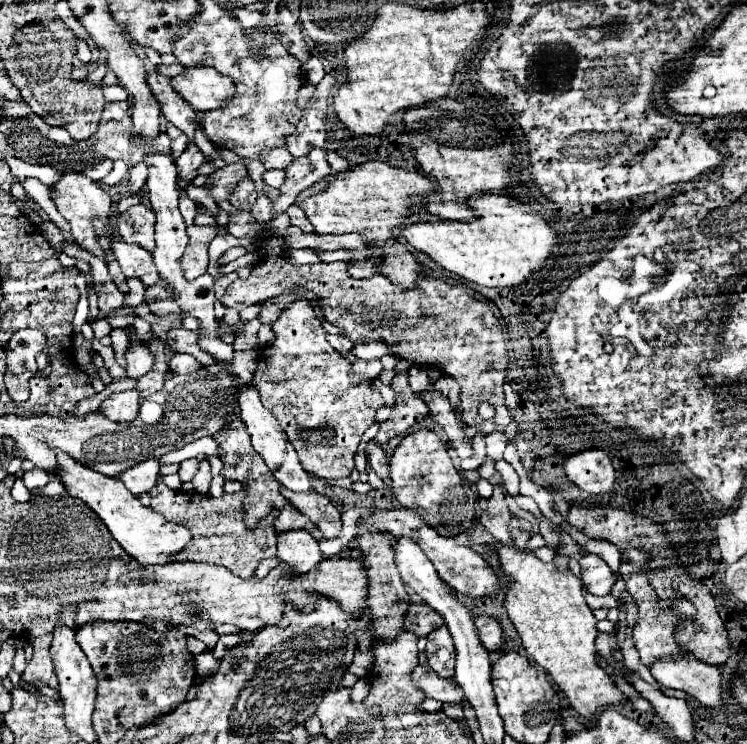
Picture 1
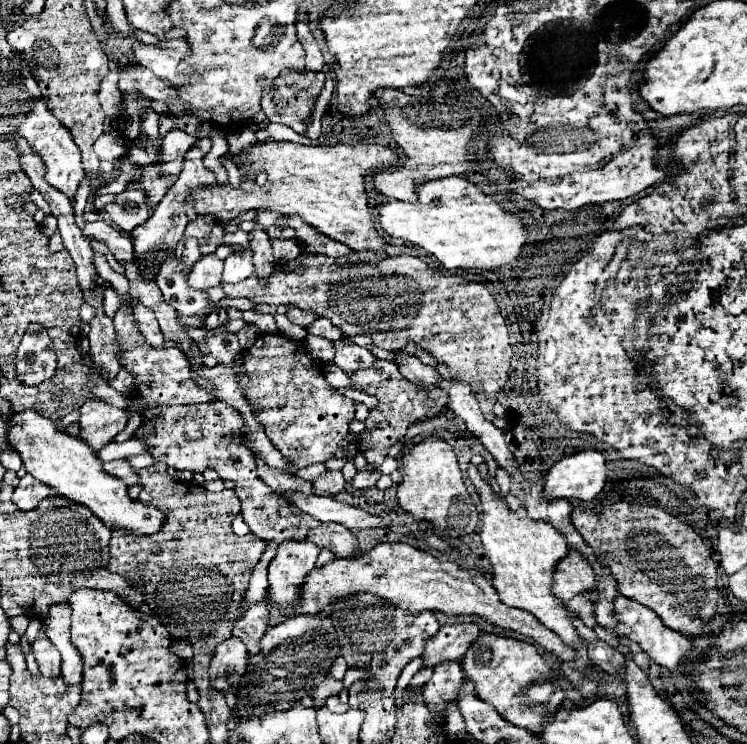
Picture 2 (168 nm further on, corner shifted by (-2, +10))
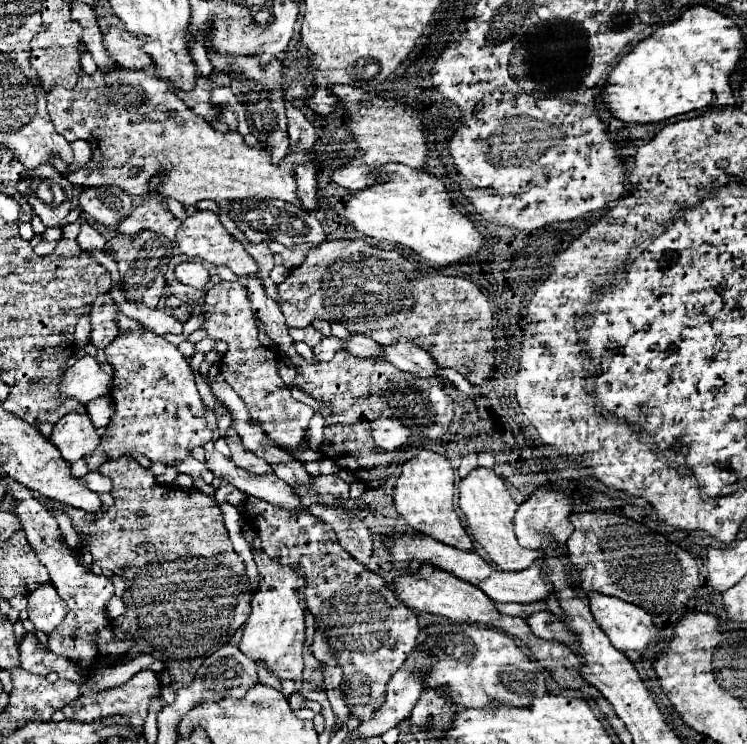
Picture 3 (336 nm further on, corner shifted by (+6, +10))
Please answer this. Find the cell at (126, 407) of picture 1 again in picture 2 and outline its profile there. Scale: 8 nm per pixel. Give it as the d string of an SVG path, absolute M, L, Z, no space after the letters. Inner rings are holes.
M90 399L82 405L80 417L76 421L82 441L86 441L94 451L114 441L114 437L126 427L128 411L114 409L100 399Z

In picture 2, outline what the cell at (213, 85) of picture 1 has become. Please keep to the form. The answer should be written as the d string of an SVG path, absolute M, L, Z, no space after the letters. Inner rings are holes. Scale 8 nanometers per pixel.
M162 39L156 45L146 45L140 41L132 43L132 53L140 65L150 69L156 77L172 83L174 87L182 85L190 75L180 75L174 71L174 65L178 65L180 59L188 57L190 47L182 39Z

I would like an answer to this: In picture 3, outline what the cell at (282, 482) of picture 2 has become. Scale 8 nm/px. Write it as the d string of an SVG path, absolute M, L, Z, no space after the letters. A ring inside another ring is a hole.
M231 426L223 435L225 440L228 440L228 445L232 452L233 462L240 468L248 471L249 473L262 475L273 473L273 469L263 459L257 457L255 454L246 451L242 447L242 439L238 435L232 435L229 437L229 432L236 432Z

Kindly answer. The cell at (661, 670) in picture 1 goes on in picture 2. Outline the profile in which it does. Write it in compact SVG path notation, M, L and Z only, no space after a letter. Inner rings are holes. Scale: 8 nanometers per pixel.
M616 595L616 621L618 621L618 627L616 627L616 633L620 637L626 637L634 643L640 645L640 649L652 659L656 661L660 667L666 667L670 671L674 669L680 669L682 663L684 663L684 653L690 649L690 639L678 631L672 631L668 629L662 619L648 607L624 597L624 595Z

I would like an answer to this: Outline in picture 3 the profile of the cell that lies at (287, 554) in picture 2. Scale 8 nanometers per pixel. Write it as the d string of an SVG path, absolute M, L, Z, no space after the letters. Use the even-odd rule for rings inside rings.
M250 525L243 527L246 541L254 553L254 561L260 571L260 587L252 597L252 613L246 621L244 635L240 641L240 651L250 659L262 659L270 671L278 677L302 679L302 645L304 645L304 577L288 565L272 561L266 554L257 554L252 542L256 536L255 529Z

